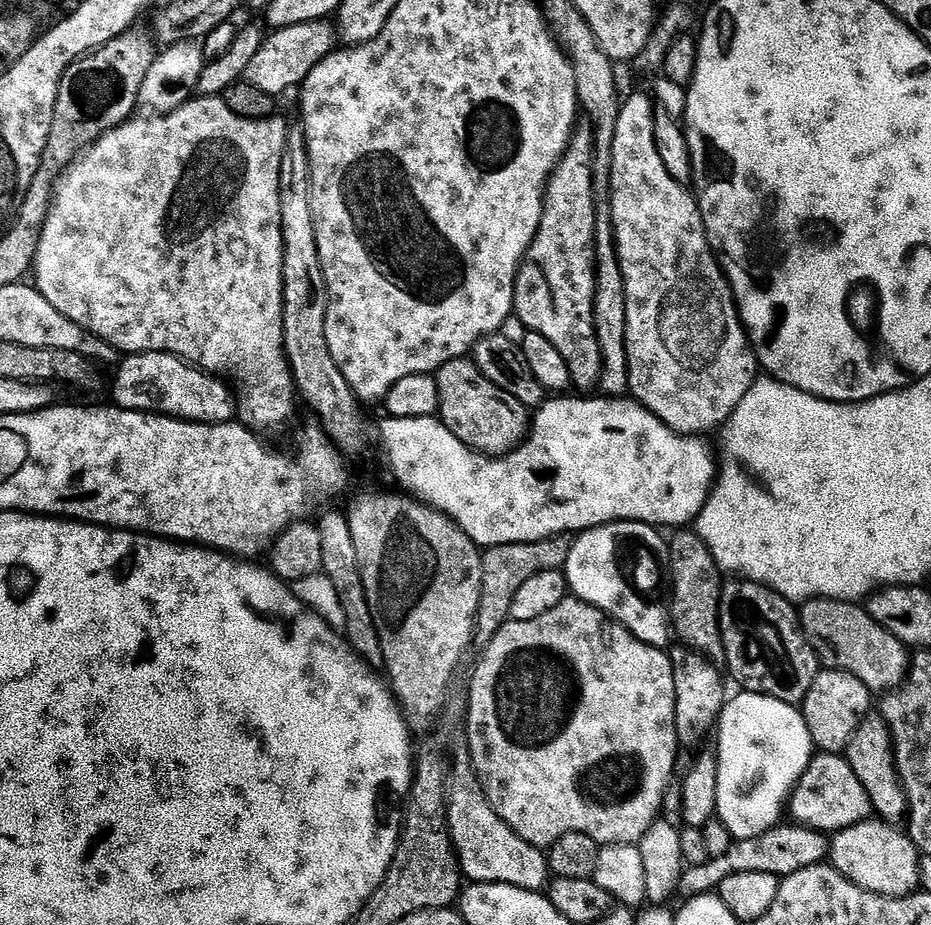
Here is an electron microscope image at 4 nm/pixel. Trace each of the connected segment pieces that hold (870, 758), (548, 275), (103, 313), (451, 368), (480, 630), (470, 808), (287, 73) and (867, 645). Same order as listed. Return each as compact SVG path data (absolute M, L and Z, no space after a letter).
M870 714L861 722L846 749L846 759L854 774L858 774L858 782L862 782L866 794L870 794L873 813L893 826L903 825L908 815L908 799L900 782L900 773L896 771L892 732L883 716Z
M561 163L556 169L556 175L548 181L548 194L544 202L544 217L540 223L540 229L536 235L536 241L529 248L527 259L520 265L520 273L516 276L516 307L514 314L524 323L525 329L529 332L542 334L542 338L547 338L560 356L566 360L571 372L572 383L576 388L590 390L596 388L600 382L600 376L603 372L603 360L601 358L601 348L596 337L596 249L594 241L596 238L596 190L592 178L592 168L584 164Z
M215 96L193 98L177 112L148 118L152 120L137 119L113 132L107 132L87 149L82 158L71 165L70 171L55 189L52 209L48 212L36 251L34 286L44 295L46 302L58 310L58 314L66 314L70 322L102 338L117 353L169 352L180 360L187 360L202 372L223 378L234 393L238 420L244 427L253 430L280 428L291 418L298 400L292 368L284 349L284 243L280 171L289 147L288 124L276 116L269 120L247 120L234 109L228 108L226 101Z
M475 359L451 360L434 373L438 386L440 423L466 446L489 456L504 456L520 447L530 432L530 410L514 394L506 394L482 370Z
M567 535L552 536L533 544L503 544L487 549L482 556L482 590L476 615L475 643L480 646L489 644L494 634L498 634L500 627L509 619L508 611L514 602L514 594L518 594L518 586L522 586L526 578L534 578L534 574L546 570L563 569L571 549L572 540Z
M467 759L453 763L450 768L450 779L446 789L446 831L452 838L456 857L460 859L460 871L469 881L477 884L509 884L525 888L527 892L540 892L549 883L550 869L548 856L530 842L526 842L500 815L490 806L480 781Z
M315 20L302 26L275 29L250 61L247 83L252 83L258 91L268 96L280 96L291 88L299 89L310 70L314 70L314 66L318 66L318 62L325 60L337 47L338 36L333 25L332 28L330 25L328 20Z
M827 598L809 599L799 609L800 624L804 627L804 636L808 639L808 645L816 651L821 661L830 663L839 671L849 672L858 677L868 689L876 694L884 694L889 690L895 690L904 683L910 667L909 649L886 626L882 626L868 612L867 607L847 600L829 600Z

